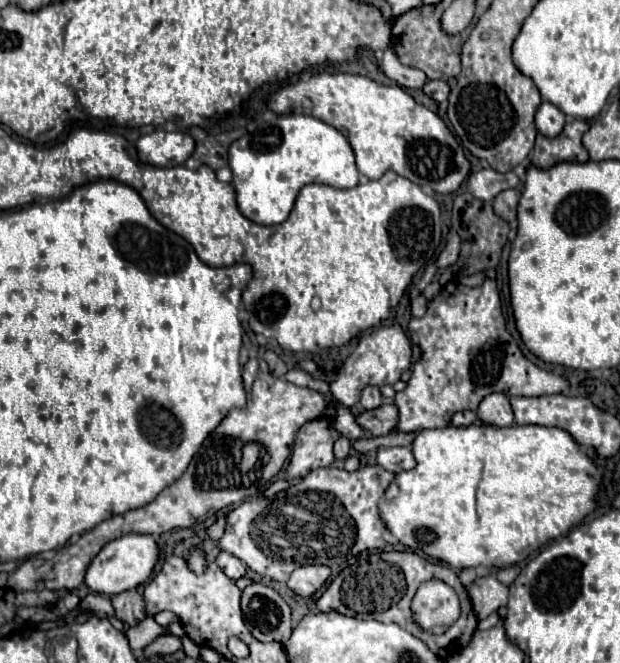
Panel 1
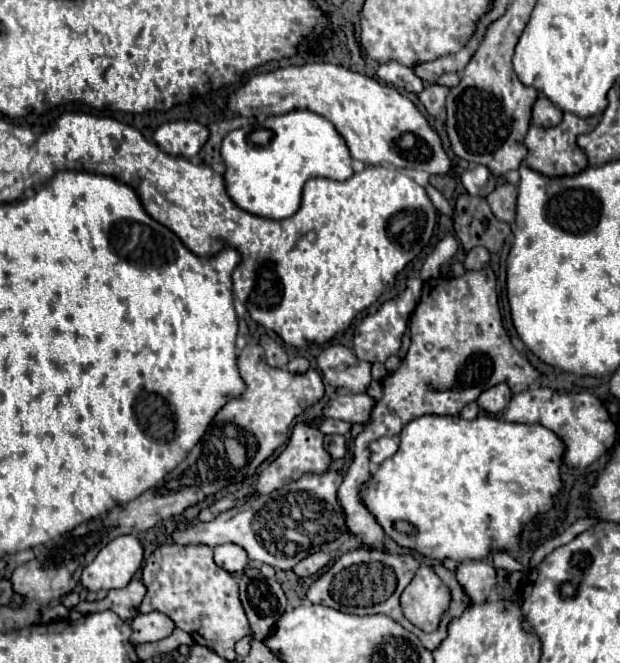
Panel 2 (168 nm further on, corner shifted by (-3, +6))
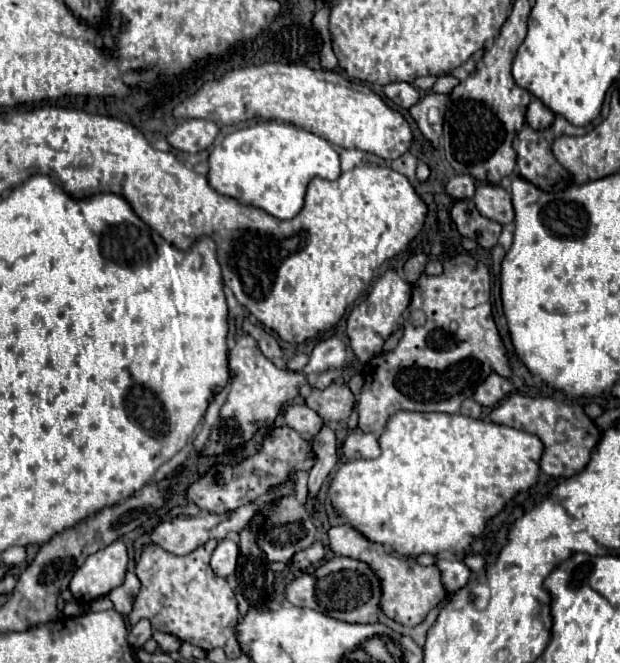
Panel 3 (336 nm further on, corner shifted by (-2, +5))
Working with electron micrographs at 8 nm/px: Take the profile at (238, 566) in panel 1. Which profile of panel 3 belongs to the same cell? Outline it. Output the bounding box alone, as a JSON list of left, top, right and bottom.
[210,538,238,578]

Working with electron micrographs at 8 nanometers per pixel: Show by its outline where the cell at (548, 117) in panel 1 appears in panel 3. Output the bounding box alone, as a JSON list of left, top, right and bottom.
[526,98,554,130]

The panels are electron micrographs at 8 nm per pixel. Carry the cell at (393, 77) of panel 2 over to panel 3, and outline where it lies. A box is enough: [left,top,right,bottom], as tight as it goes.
[384,82,418,108]

